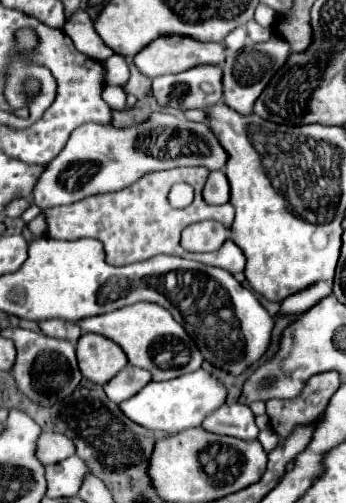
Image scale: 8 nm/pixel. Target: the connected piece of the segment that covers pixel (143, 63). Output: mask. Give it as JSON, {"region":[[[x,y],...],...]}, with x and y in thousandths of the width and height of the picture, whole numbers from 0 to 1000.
{"region":[[[474,70],[474,74],[457,74],[451,82],[439,82],[428,93],[416,93],[405,105],[393,105],[382,121],[405,137],[405,145],[445,157],[457,149],[526,145],[566,129],[642,129],[647,113],[653,113],[653,93],[642,85],[584,85],[584,82],[549,78],[549,74]]]}

